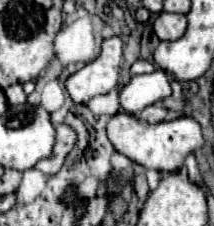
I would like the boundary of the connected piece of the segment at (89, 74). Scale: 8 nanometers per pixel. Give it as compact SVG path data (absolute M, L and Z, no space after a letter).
M119 36L105 38L101 54L65 80L65 88L73 102L85 104L93 96L107 94L117 86L123 60L123 42Z

